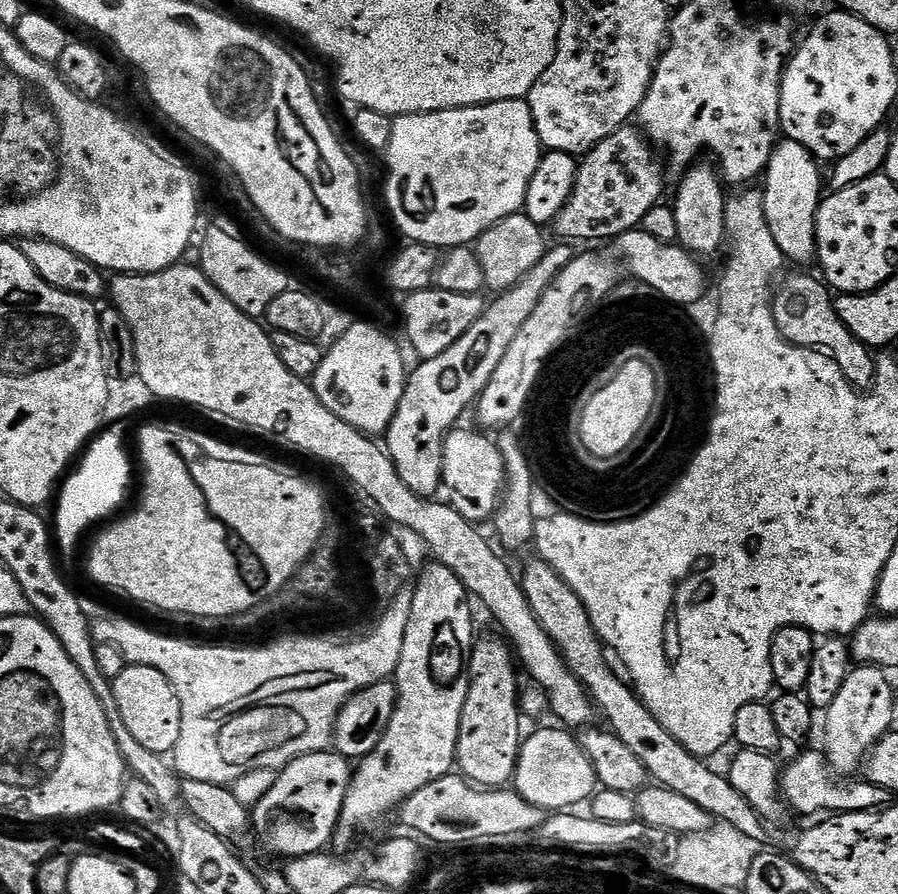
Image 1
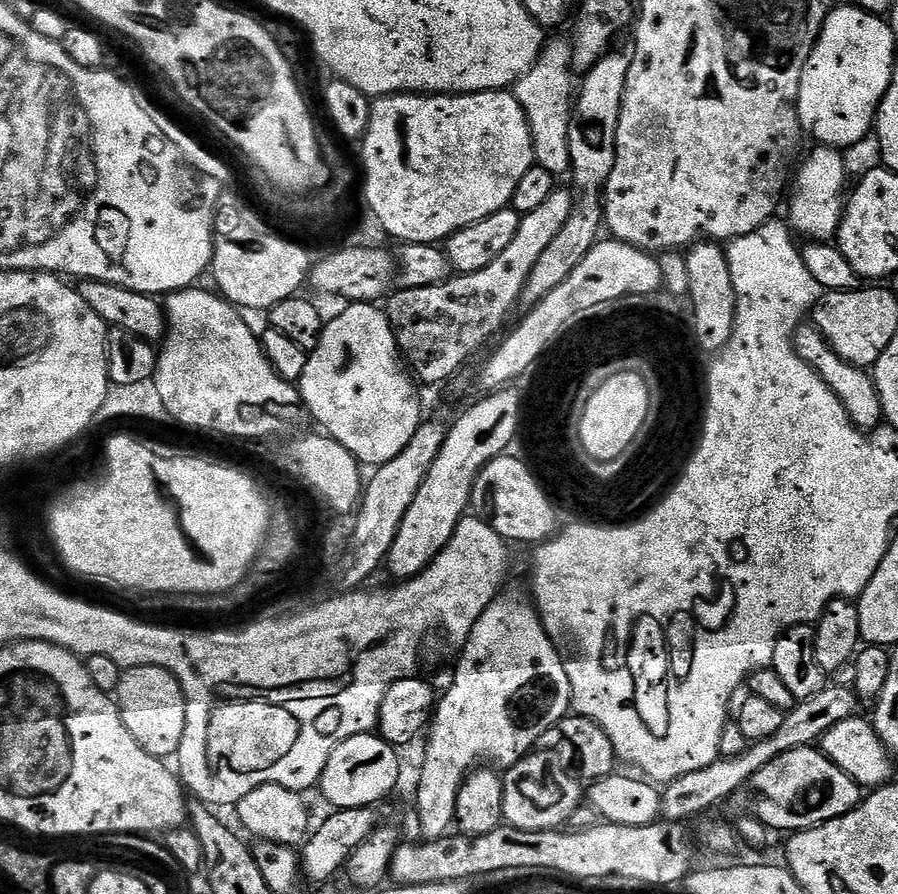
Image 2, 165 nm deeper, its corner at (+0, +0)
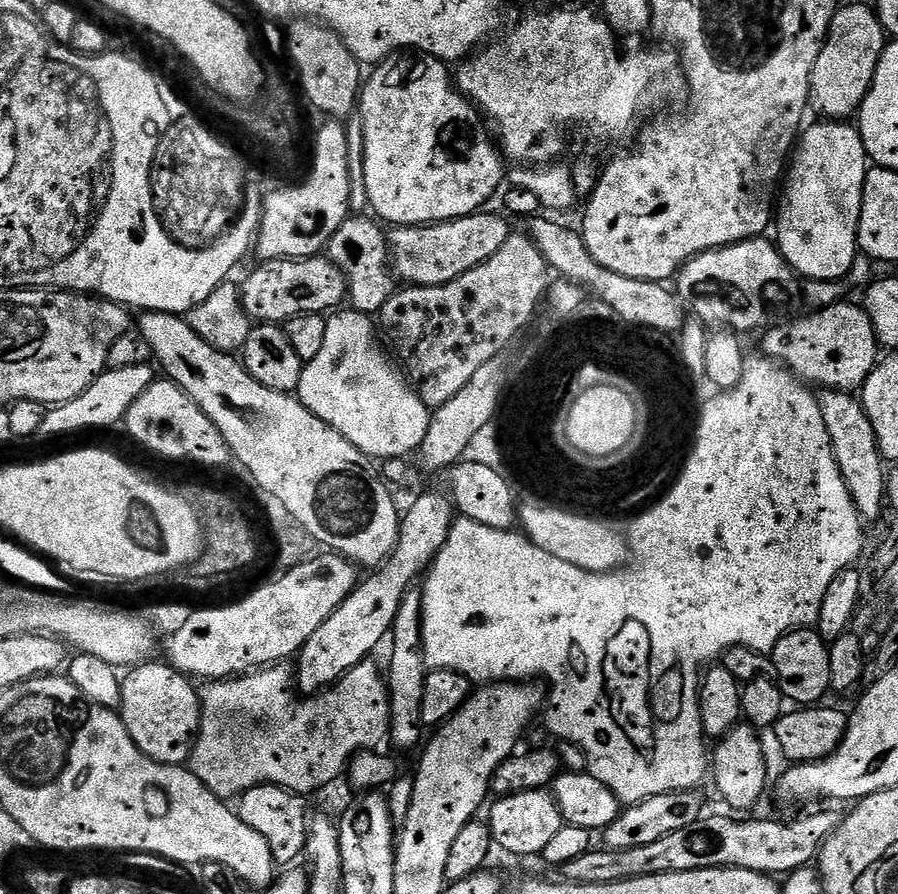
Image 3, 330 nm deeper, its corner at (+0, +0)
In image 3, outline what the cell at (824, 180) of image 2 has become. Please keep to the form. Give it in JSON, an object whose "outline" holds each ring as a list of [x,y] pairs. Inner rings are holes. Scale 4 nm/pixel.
{"outline":[[[843,121],[818,122],[801,133],[793,151],[776,212],[776,245],[801,277],[838,282],[849,275],[859,253],[857,228],[868,159],[857,127]]]}

